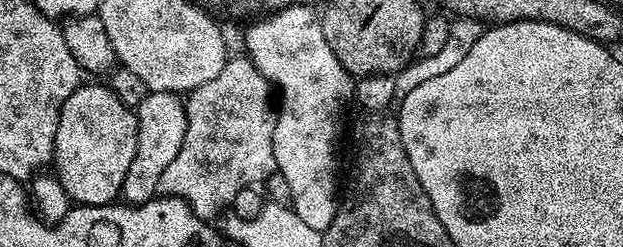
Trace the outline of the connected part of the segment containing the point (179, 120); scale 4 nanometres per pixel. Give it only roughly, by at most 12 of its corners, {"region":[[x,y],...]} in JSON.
{"region":[[151,90],[136,107],[138,147],[120,195],[139,206],[159,193],[180,152],[186,103]]}

